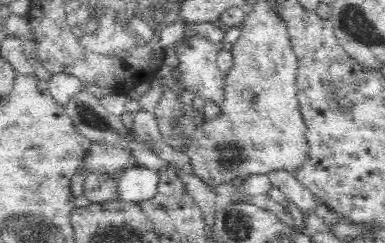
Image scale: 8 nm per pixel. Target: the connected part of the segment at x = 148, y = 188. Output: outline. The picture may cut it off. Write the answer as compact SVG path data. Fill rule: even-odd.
M135 165L117 175L117 197L137 203L149 200L158 193L159 172Z

